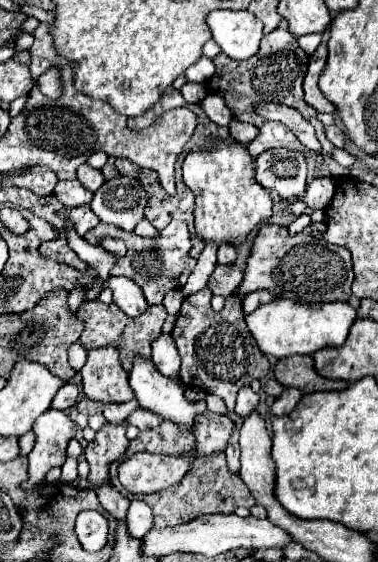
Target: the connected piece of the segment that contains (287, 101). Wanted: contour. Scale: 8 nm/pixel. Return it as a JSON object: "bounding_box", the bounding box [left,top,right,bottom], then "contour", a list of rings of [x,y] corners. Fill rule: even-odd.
{"bounding_box":[207,19,349,179],"contour":[[[283,19],[279,23],[279,27],[265,35],[263,41],[261,41],[261,47],[259,47],[259,53],[255,53],[255,57],[247,59],[247,61],[235,61],[231,57],[227,57],[225,53],[219,53],[215,59],[215,75],[207,81],[207,87],[209,87],[209,93],[213,95],[219,95],[225,99],[225,105],[231,109],[233,117],[237,117],[239,121],[245,121],[245,123],[251,123],[251,125],[259,125],[259,115],[255,113],[255,105],[257,103],[281,103],[281,105],[287,105],[287,107],[293,107],[297,109],[305,119],[311,121],[311,125],[315,127],[317,131],[317,139],[319,143],[323,145],[323,163],[329,171],[329,175],[333,175],[335,179],[343,179],[349,175],[349,169],[337,165],[331,157],[329,157],[329,151],[331,151],[331,143],[329,139],[325,137],[325,131],[323,131],[323,125],[315,119],[315,109],[311,109],[305,101],[303,101],[303,89],[301,89],[301,83],[303,83],[303,77],[305,77],[305,71],[307,71],[307,63],[309,63],[309,55],[299,47],[297,39],[287,31],[287,21]]]}

